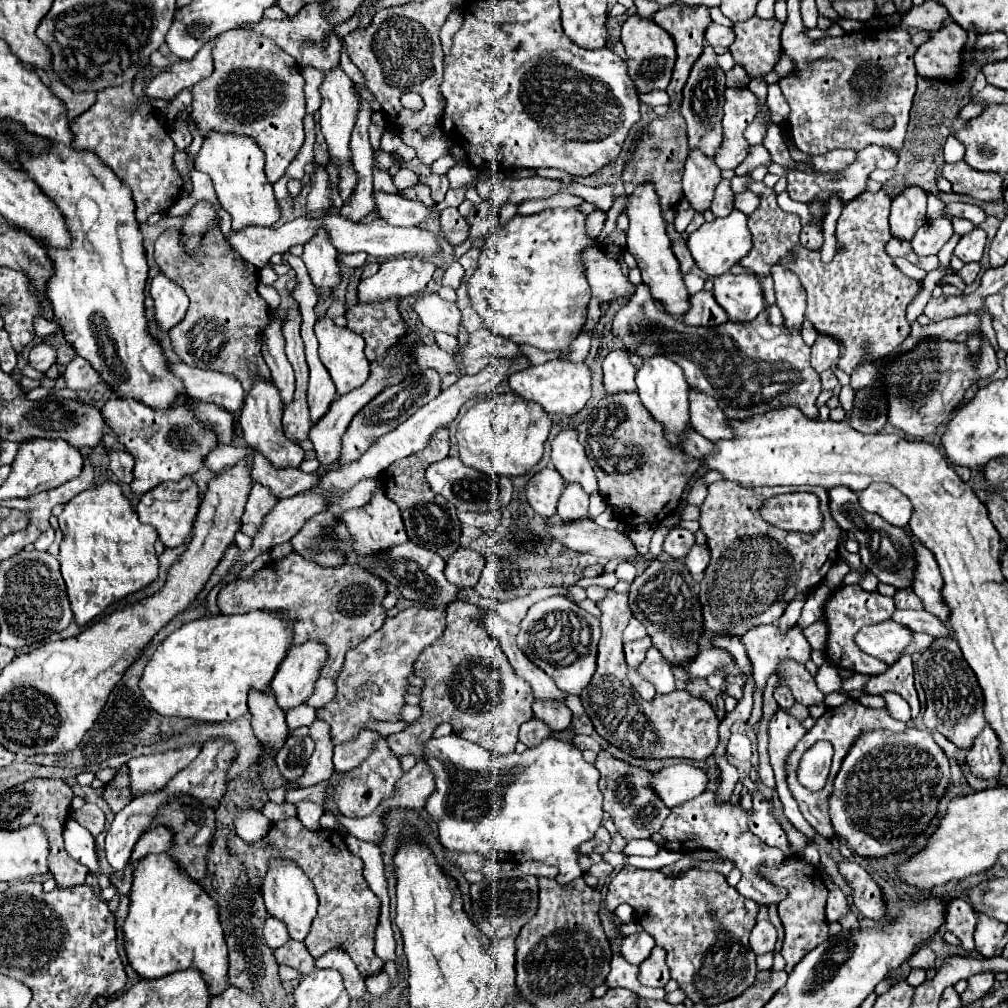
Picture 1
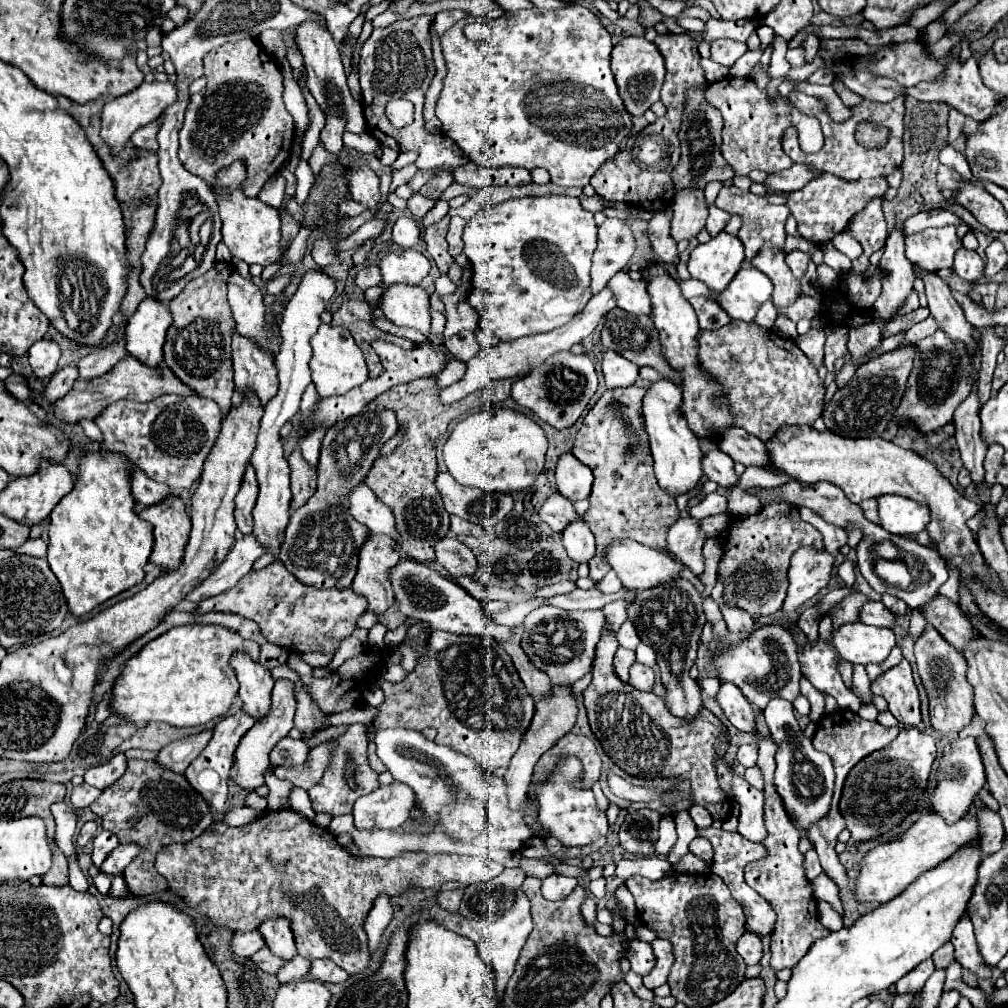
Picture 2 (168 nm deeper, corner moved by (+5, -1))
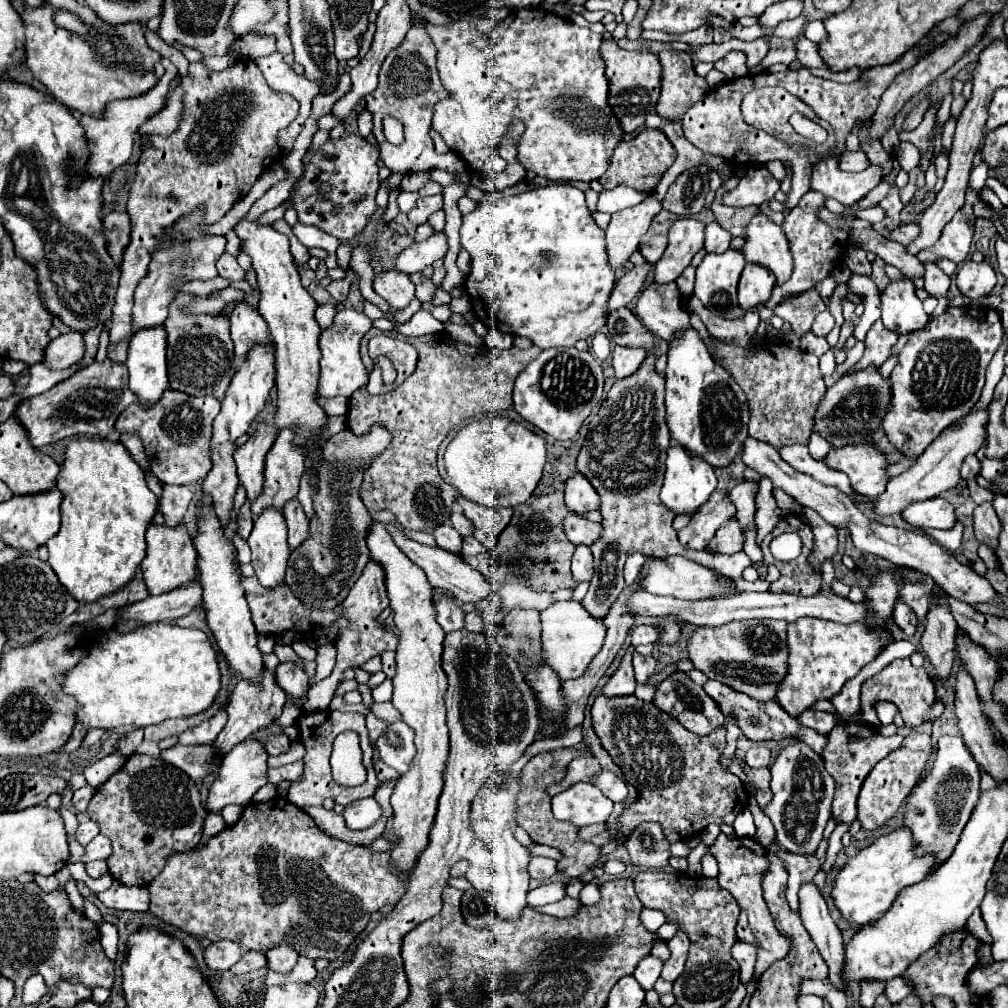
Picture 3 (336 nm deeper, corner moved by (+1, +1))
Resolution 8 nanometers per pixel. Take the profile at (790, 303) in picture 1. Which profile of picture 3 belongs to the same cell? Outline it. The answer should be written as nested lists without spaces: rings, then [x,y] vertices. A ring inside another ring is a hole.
[[[757,213],[745,227],[745,245],[741,253],[747,261],[765,265],[777,277],[777,283],[785,283],[791,277],[793,259],[787,237],[779,225],[775,225],[765,213]]]

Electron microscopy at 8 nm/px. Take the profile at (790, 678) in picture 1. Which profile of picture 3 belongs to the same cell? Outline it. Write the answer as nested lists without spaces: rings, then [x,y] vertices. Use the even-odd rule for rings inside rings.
[[[749,619],[749,621],[731,621],[721,627],[699,627],[687,641],[689,659],[695,669],[703,671],[709,679],[721,681],[731,689],[745,693],[757,701],[773,701],[777,693],[777,685],[783,681],[787,673],[787,621],[773,621],[773,619]]]

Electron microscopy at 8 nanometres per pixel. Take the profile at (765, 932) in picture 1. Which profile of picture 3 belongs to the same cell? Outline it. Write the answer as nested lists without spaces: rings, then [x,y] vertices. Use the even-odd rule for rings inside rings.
[[[737,941],[731,949],[733,959],[739,963],[739,975],[741,975],[741,983],[747,985],[753,977],[753,967],[755,967],[755,959],[757,959],[757,949],[749,943]]]

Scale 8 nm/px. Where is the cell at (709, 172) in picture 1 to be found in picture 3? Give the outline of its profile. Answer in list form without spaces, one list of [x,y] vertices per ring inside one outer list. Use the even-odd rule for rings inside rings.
[[[679,219],[669,229],[669,243],[663,257],[655,265],[653,281],[663,285],[675,281],[703,247],[705,225],[697,219]]]

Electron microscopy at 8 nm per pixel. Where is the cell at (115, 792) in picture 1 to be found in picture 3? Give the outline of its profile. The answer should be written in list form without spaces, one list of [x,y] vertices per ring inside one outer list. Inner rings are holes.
[[[133,753],[115,775],[95,789],[95,795],[87,805],[87,815],[101,825],[101,833],[113,843],[113,853],[107,859],[109,873],[125,885],[149,885],[165,867],[165,853],[175,853],[177,847],[195,847],[199,843],[207,811],[189,775],[163,759]]]

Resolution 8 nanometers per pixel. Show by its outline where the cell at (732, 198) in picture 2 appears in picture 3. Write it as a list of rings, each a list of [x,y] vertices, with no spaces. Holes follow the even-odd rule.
[[[717,189],[717,195],[715,195],[715,201],[711,205],[713,213],[715,213],[715,219],[717,223],[729,231],[733,237],[741,237],[745,233],[745,225],[749,223],[749,219],[759,213],[759,207],[745,207],[745,209],[737,209],[737,207],[727,207],[727,205],[721,205],[721,197],[723,197],[723,189]]]

